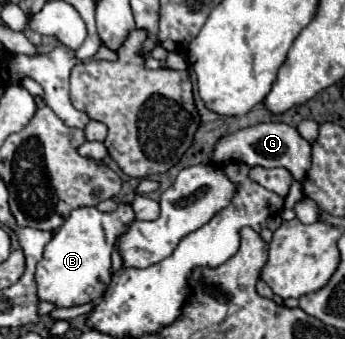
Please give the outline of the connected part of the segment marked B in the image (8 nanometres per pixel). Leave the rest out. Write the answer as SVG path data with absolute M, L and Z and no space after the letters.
M119 203L113 213L101 213L97 207L75 209L63 227L55 231L37 265L35 281L39 299L57 307L73 307L101 299L111 283L111 253L119 249L119 237L127 233L133 221L135 211L125 203Z

